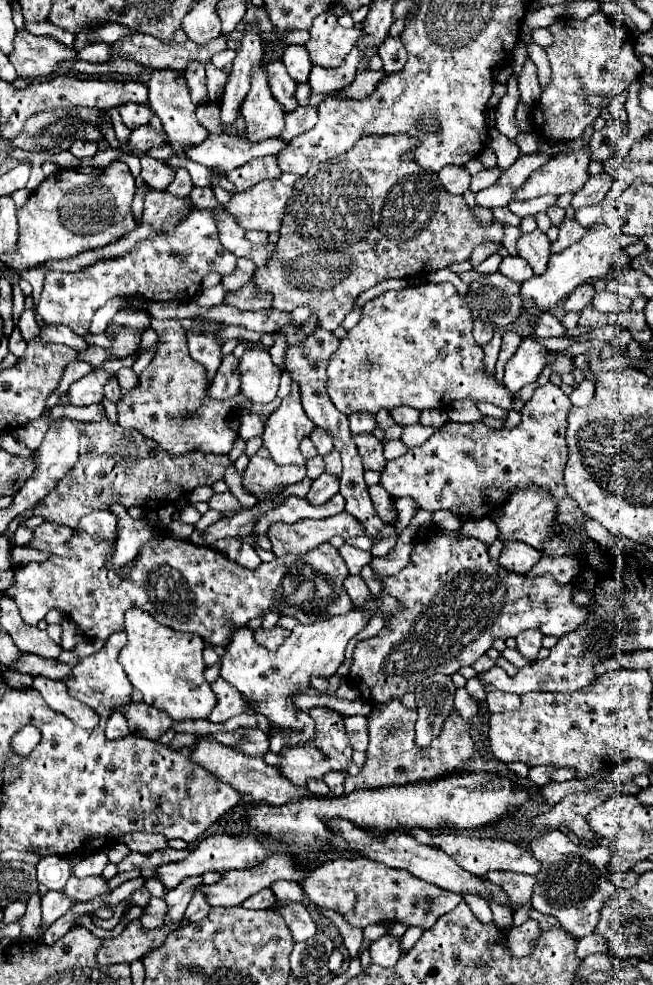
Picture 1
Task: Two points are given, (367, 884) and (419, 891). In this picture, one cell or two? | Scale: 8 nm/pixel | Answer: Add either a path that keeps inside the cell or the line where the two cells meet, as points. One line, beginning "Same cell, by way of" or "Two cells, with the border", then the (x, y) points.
Same cell, by way of (372, 889)

